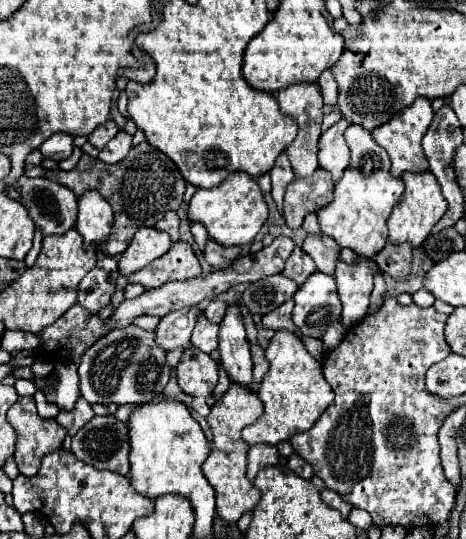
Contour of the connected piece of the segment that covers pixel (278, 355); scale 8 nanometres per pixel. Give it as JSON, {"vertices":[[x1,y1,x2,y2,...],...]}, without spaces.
{"vertices":[[285,330,275,332,265,350,265,356,269,360,269,370,257,390,257,396,261,398,265,410,263,416,253,426,245,426,241,432,243,440,249,446,255,444,275,446,279,442,291,440,291,436,295,436,297,432,309,430,335,398,331,386,323,378,321,364,307,352,297,334]]}

